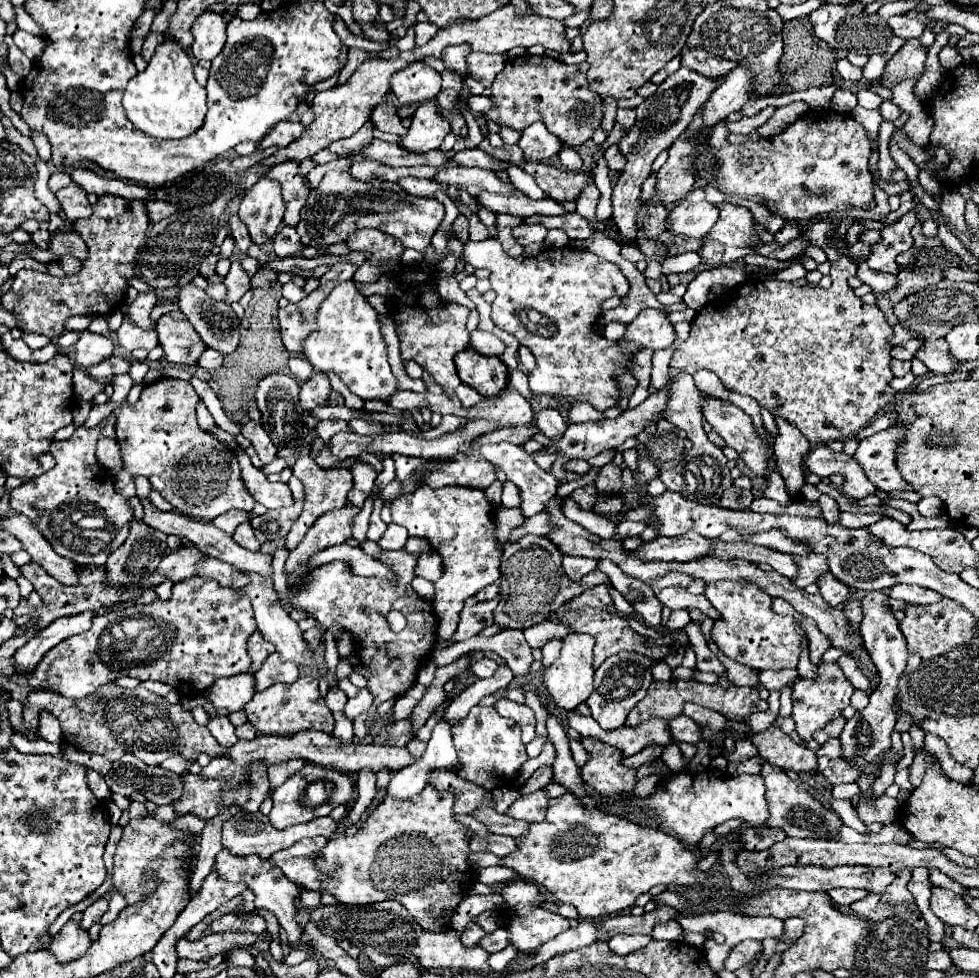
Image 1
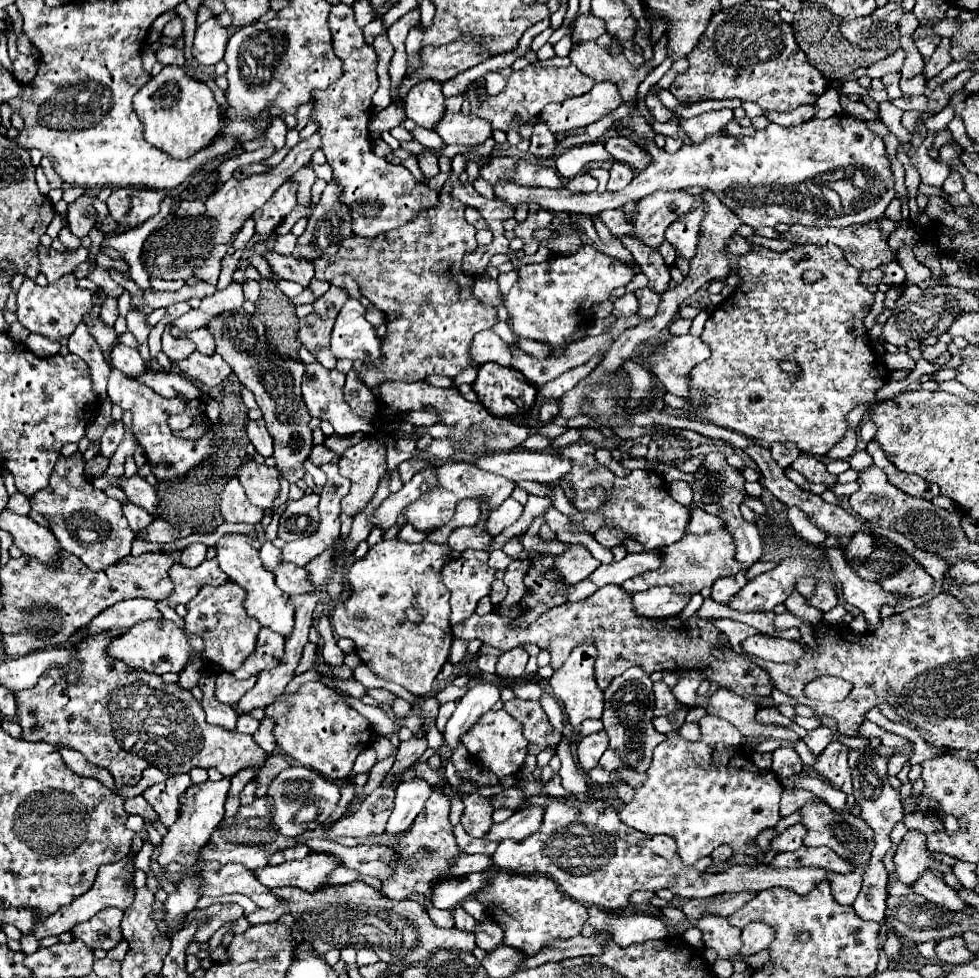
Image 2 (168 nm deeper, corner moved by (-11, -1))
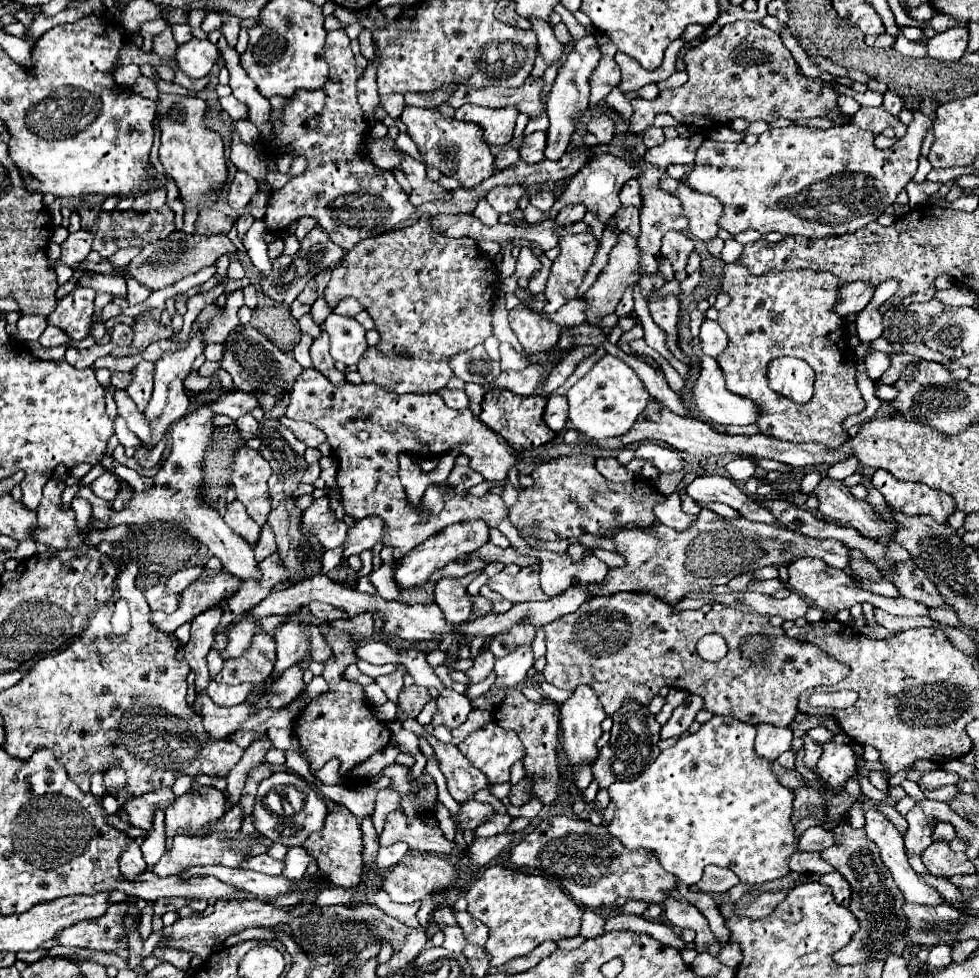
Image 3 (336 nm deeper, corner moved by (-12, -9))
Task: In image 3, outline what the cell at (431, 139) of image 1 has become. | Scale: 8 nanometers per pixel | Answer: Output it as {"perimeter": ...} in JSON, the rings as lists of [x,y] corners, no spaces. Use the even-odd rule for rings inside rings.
{"perimeter":[[[460,106],[454,114],[458,120],[468,120],[474,122],[482,128],[482,138],[486,144],[494,146],[504,146],[512,140],[512,130],[516,124],[518,112],[514,108],[500,108],[500,110],[490,110],[482,106]]]}

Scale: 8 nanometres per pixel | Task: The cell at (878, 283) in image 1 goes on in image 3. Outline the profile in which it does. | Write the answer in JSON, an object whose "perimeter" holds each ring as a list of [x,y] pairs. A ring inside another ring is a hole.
{"perimeter":[[[856,280],[856,282],[844,284],[842,290],[840,290],[840,304],[836,306],[836,312],[840,316],[858,314],[870,302],[872,294],[874,294],[874,288],[872,288],[870,282]]]}

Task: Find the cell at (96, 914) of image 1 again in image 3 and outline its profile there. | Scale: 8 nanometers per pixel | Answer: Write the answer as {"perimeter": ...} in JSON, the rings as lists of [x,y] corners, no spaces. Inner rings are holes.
{"perimeter":[[[112,904],[102,918],[92,922],[78,922],[76,926],[62,930],[56,938],[62,946],[78,946],[104,952],[122,950],[126,946],[126,934],[122,928],[124,914],[124,904]]]}

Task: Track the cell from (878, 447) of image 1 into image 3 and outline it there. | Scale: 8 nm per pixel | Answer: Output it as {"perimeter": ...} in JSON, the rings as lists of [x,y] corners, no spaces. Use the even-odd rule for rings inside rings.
{"perimeter":[[[876,470],[872,476],[874,486],[886,498],[886,502],[904,514],[918,516],[930,514],[936,522],[946,522],[946,518],[954,512],[954,498],[946,492],[938,492],[926,484],[918,482],[900,482],[886,470]]]}

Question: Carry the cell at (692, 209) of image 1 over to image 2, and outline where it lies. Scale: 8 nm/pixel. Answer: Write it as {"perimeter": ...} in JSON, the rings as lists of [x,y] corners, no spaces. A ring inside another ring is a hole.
{"perimeter":[[[703,206],[677,218],[665,232],[665,240],[679,252],[683,260],[695,256],[695,242],[699,238],[699,222],[703,220]]]}

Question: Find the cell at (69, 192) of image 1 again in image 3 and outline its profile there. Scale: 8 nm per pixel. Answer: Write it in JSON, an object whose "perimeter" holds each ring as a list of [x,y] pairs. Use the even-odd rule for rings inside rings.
{"perimeter":[[[80,228],[78,232],[70,232],[68,238],[60,244],[62,246],[62,254],[60,260],[68,266],[86,260],[86,256],[92,250],[92,232]]]}

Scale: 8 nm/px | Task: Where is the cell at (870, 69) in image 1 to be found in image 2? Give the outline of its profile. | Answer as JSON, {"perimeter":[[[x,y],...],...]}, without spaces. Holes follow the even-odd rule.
{"perimeter":[[[887,74],[881,78],[883,84],[885,84],[885,90],[889,94],[889,100],[895,100],[895,98],[901,98],[901,88],[899,88],[899,80],[901,76],[899,74]]]}

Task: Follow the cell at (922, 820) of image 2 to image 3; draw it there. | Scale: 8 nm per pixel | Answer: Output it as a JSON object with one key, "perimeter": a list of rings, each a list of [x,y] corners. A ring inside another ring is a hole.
{"perimeter":[[[938,822],[938,824],[934,826],[932,838],[934,838],[936,842],[950,842],[954,836],[956,836],[954,826],[952,826],[952,824],[948,824],[948,822]]]}

